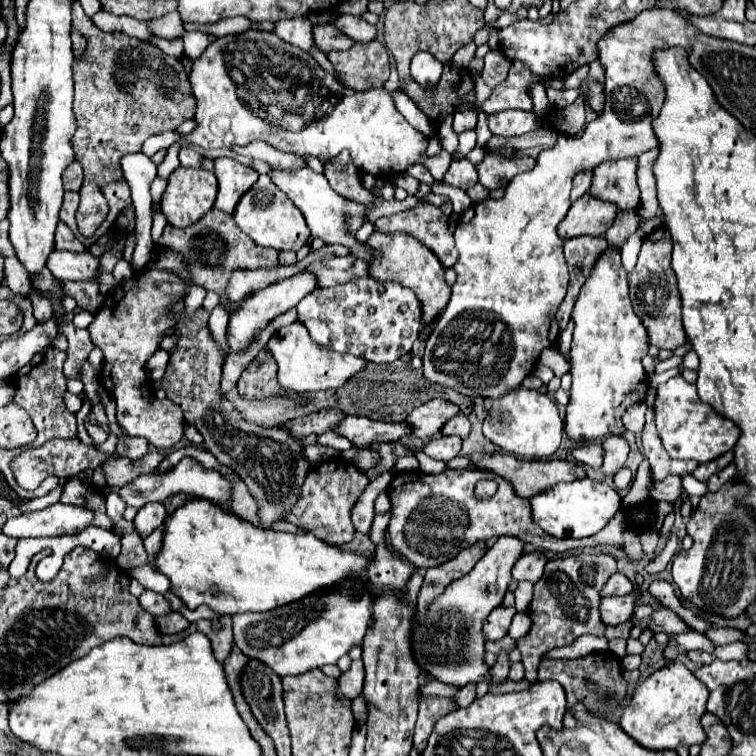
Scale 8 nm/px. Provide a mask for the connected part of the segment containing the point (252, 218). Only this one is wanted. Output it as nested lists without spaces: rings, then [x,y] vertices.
[[[259,176],[253,188],[247,190],[247,194],[241,196],[235,212],[233,212],[235,224],[259,246],[269,246],[275,250],[291,250],[297,252],[307,240],[309,240],[309,228],[305,224],[305,218],[301,218],[301,210],[273,186],[273,180],[269,176]]]

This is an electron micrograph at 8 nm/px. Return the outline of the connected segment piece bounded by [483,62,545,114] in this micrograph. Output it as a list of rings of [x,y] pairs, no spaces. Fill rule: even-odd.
[[[513,62],[509,78],[493,90],[493,94],[483,104],[483,110],[487,114],[494,114],[499,110],[509,110],[509,108],[533,110],[533,102],[527,96],[527,86],[531,82],[545,82],[545,78],[533,76],[521,62]]]

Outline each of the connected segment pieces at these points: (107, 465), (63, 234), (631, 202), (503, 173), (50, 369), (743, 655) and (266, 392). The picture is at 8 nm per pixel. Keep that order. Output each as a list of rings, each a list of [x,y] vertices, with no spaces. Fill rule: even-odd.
[[[149,450],[147,456],[139,458],[139,460],[127,460],[127,458],[117,458],[117,456],[109,456],[103,464],[103,470],[106,483],[111,486],[123,487],[131,483],[137,476],[145,474],[145,472],[155,472],[159,462],[165,456],[159,450]]]
[[[63,222],[57,224],[55,246],[63,246],[65,250],[71,250],[71,252],[87,252],[87,248],[73,236],[73,232]]]
[[[623,158],[599,164],[593,170],[593,182],[589,194],[617,204],[619,210],[635,210],[641,202],[635,168],[637,158]]]
[[[485,154],[483,162],[479,162],[477,174],[479,174],[479,182],[493,190],[499,188],[501,184],[507,184],[513,176],[527,172],[535,166],[535,158],[531,156],[513,156],[513,158],[505,158],[499,154]]]
[[[51,346],[43,348],[35,354],[35,358],[17,370],[15,374],[15,398],[13,402],[23,406],[29,416],[33,418],[33,424],[39,432],[39,444],[45,444],[47,440],[61,438],[61,440],[73,440],[77,436],[77,420],[75,414],[71,414],[63,402],[63,394],[67,392],[67,378],[63,376],[63,362],[67,354],[61,350],[53,350]]]
[[[736,641],[727,645],[719,646],[715,648],[713,655],[717,659],[729,661],[729,660],[743,660],[747,658],[748,644],[741,641]]]
[[[257,358],[243,370],[239,382],[237,382],[237,390],[245,400],[261,400],[261,398],[273,398],[277,394],[285,394],[289,398],[289,394],[293,394],[293,398],[297,398],[297,406],[305,406],[305,396],[297,394],[293,390],[285,390],[279,386],[277,382],[277,364],[273,362],[273,358],[269,358],[269,362],[261,362],[261,366],[257,366]]]

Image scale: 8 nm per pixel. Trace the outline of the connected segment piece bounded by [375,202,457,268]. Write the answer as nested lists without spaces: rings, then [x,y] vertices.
[[[417,204],[413,210],[405,210],[393,216],[383,216],[375,222],[377,232],[405,232],[415,236],[427,246],[445,268],[457,262],[457,248],[453,232],[449,230],[447,216],[433,204]]]

